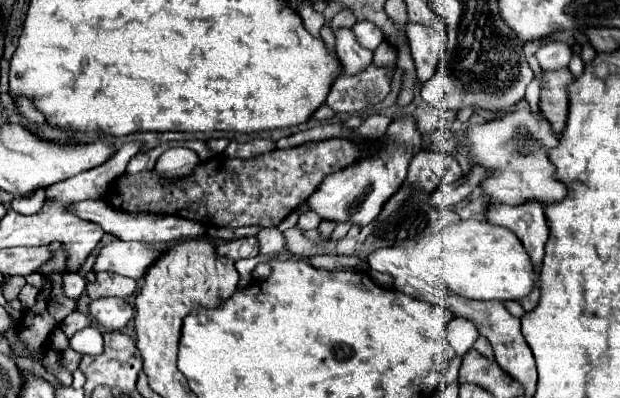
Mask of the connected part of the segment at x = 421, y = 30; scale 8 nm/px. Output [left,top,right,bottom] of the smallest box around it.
[407,22,443,84]

